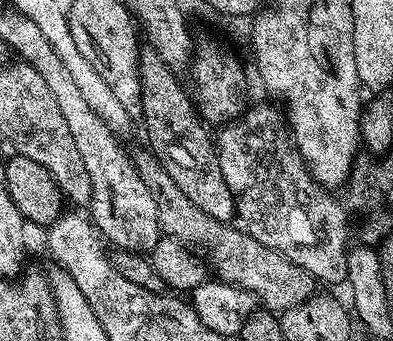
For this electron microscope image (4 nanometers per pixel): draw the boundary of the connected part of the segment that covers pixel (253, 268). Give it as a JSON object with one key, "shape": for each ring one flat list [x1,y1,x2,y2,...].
{"shape":[[135,152,133,159,140,179,144,179,144,187,148,187,148,191,152,191,152,199,156,199,159,230,167,237,175,237,184,245,206,246,210,255,208,265,217,280,227,281,229,285,248,290,265,308,279,315,287,309,298,308,307,299,315,296,314,276,304,271,304,267,292,263,292,259,280,255,280,251,264,247,264,243,252,239,252,235,247,233,245,228,233,229,233,224,212,219,212,215,204,215,204,211,200,211,200,207,196,207,196,203,192,203,192,199,188,199,188,195,184,195,180,187,176,187,172,175,164,171,153,153]]}

